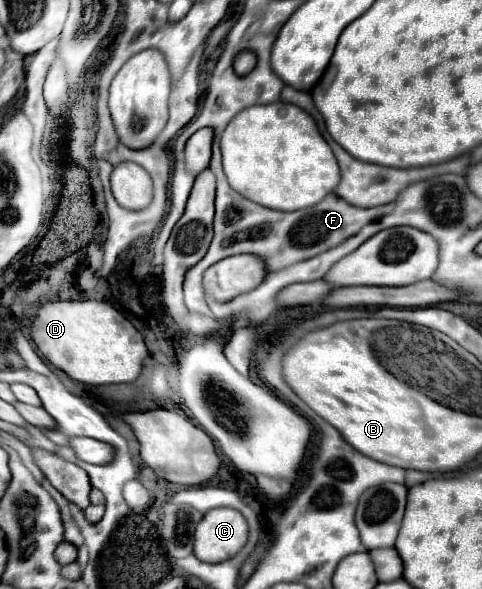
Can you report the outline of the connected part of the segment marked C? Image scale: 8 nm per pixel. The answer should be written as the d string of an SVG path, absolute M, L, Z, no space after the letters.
M229 507L211 509L197 525L193 553L203 563L223 563L245 547L247 537L249 527L239 511Z

